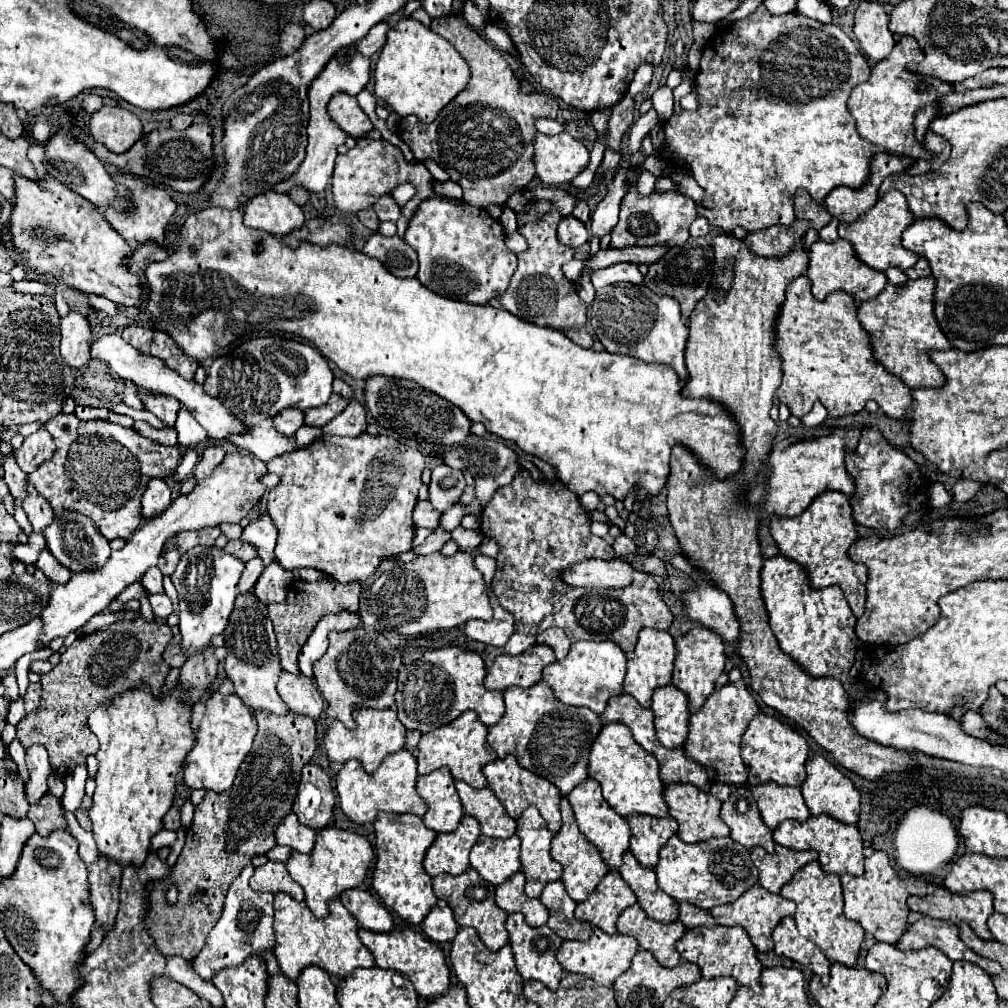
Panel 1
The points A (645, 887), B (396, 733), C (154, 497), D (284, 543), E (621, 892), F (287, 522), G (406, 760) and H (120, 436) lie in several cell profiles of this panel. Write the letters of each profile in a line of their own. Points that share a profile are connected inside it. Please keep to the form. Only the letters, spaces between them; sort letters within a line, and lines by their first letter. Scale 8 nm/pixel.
A
B
C
D F
E
G
H

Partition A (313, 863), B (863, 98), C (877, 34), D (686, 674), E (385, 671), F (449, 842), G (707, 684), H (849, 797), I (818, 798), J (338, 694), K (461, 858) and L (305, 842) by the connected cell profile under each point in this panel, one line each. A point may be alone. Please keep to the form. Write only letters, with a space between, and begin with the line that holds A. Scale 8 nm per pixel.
A
B
C
D G
E J
F K
H I
L

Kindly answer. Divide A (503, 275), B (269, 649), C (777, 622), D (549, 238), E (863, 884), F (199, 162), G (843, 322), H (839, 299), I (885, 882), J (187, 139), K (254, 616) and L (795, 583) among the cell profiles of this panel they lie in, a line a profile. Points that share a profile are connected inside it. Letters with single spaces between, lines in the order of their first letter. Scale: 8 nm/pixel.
A
B K
C L
D
E I
F J
G H

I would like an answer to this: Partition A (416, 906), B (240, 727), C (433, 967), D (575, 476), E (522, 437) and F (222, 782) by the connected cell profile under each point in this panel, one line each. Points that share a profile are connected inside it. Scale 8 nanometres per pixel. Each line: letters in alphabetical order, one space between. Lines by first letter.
A
B F
C
D E

